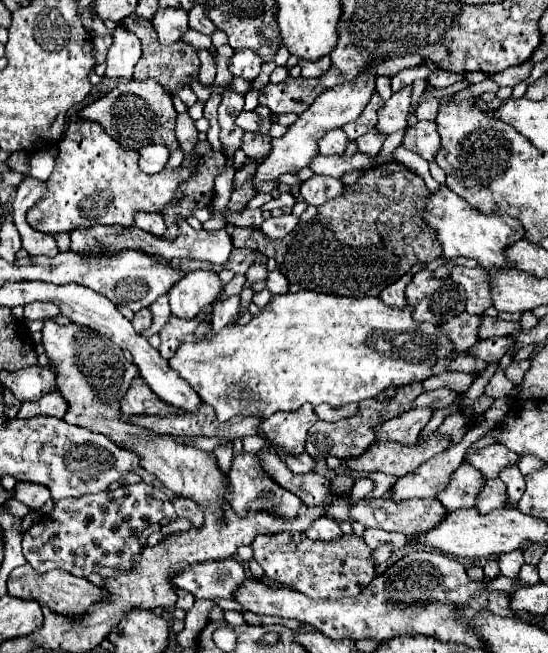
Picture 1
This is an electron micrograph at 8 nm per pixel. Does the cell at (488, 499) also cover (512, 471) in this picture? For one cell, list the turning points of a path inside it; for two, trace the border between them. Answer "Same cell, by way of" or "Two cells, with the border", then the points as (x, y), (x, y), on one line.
Two cells, with the border (499, 477), (504, 482), (504, 485), (506, 485), (507, 487), (508, 506)

